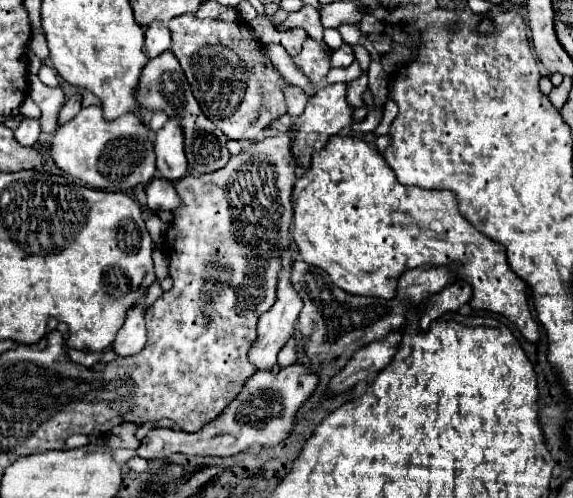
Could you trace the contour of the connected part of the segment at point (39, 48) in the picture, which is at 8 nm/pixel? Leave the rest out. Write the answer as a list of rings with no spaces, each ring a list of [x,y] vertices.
[[[33,31],[33,37],[31,37],[31,49],[33,49],[33,53],[35,53],[41,61],[49,57],[49,49],[47,49],[43,31]]]

